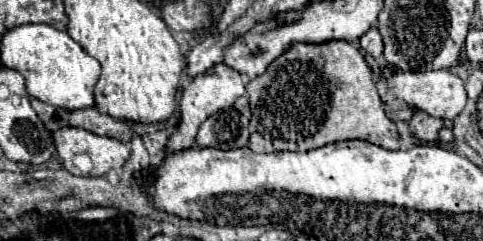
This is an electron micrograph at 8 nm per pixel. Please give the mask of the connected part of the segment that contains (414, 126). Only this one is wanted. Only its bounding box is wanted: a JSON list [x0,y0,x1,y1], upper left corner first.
[410,110,444,142]

